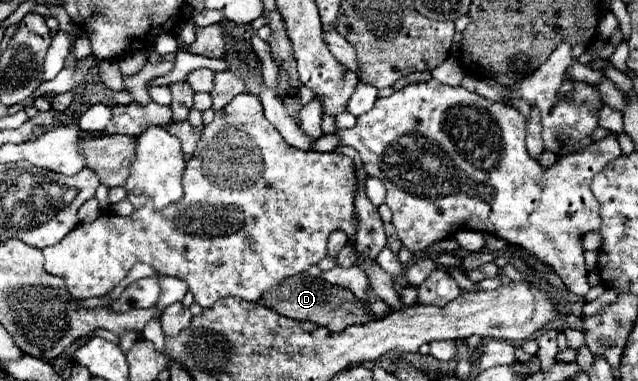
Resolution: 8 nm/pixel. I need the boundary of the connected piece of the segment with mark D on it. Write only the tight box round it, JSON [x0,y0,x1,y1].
[261,274,375,332]

